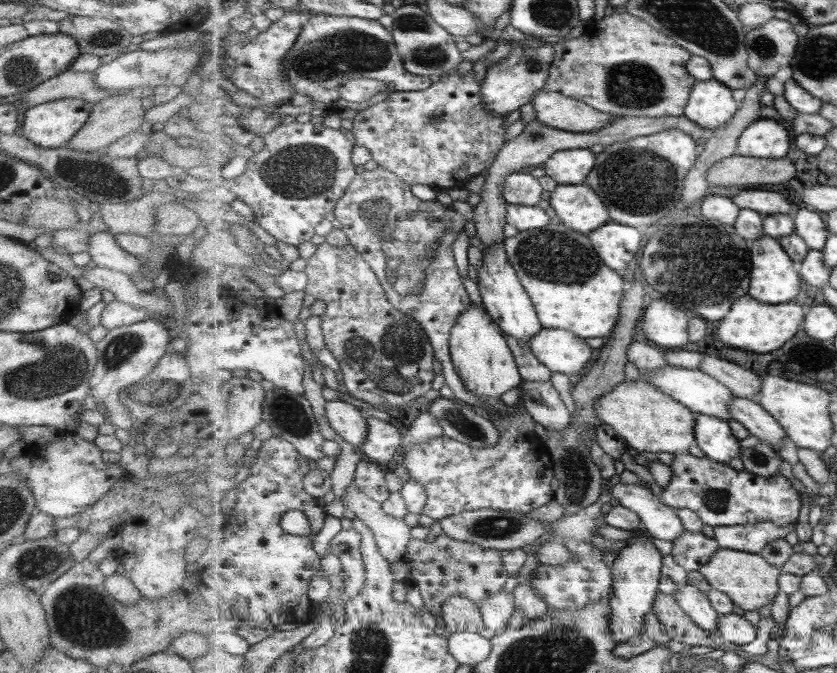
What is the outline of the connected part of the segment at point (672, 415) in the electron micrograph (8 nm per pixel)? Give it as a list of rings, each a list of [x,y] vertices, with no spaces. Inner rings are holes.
[[[643,378],[625,380],[610,393],[600,396],[595,403],[597,418],[611,425],[635,451],[671,454],[687,453],[697,444],[695,436],[696,415],[681,402],[663,394],[656,386]]]

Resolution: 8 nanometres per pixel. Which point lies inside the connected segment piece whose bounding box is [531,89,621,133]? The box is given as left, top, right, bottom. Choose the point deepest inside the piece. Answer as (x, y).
(554, 109)

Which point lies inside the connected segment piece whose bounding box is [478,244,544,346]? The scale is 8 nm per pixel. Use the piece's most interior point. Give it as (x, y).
(505, 298)

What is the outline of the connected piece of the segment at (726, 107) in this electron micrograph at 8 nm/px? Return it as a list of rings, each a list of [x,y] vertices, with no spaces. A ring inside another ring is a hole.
[[[713,78],[708,81],[698,81],[696,83],[684,115],[703,128],[710,128],[713,131],[717,131],[718,128],[725,126],[734,118],[740,107],[741,103],[738,103],[733,98],[733,89]]]

